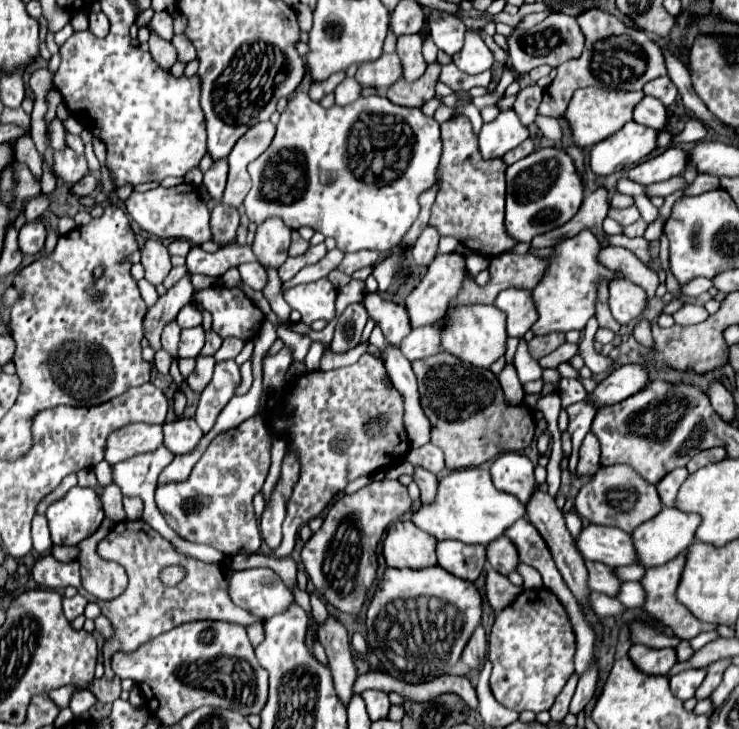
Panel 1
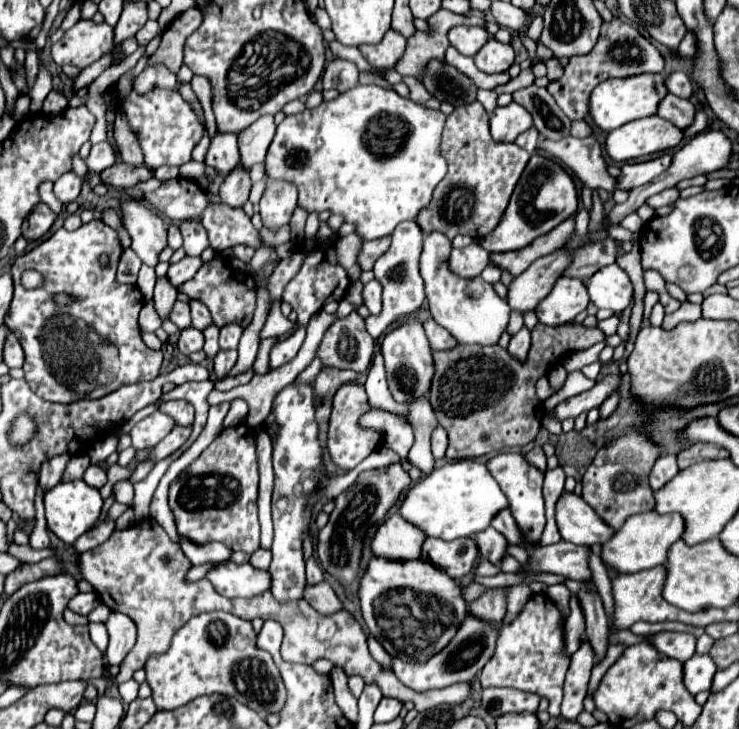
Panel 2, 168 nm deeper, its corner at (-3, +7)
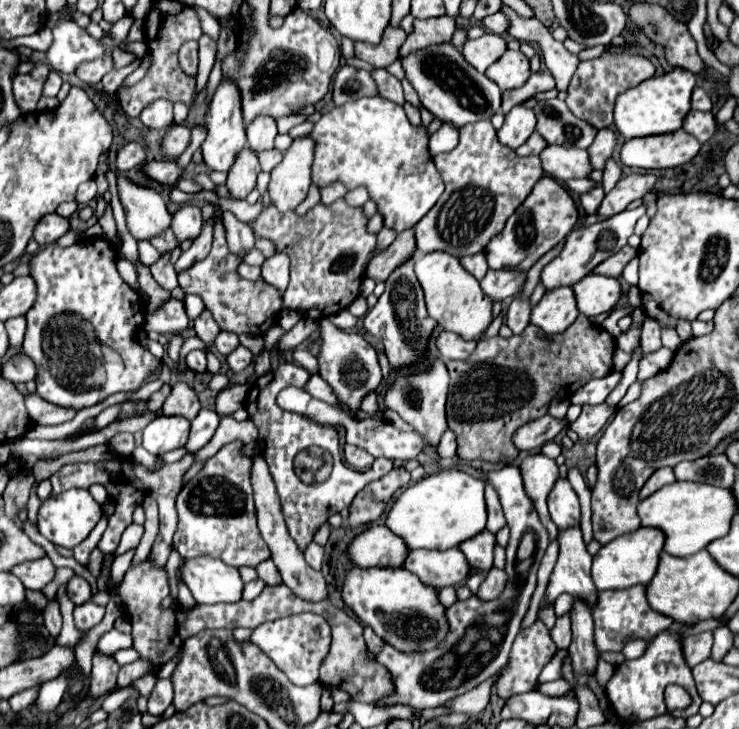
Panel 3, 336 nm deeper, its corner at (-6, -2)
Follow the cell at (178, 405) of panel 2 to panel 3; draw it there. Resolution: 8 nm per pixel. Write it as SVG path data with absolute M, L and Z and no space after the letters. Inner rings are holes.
M178 381L176 385L172 385L172 391L162 405L162 413L180 415L180 417L186 417L192 421L198 415L198 411L200 411L200 401L198 401L198 395L194 393L194 389L188 387L184 381Z

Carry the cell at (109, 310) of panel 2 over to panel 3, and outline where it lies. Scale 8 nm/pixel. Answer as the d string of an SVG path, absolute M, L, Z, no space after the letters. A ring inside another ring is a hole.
M82 239L66 249L58 245L44 247L30 261L30 275L38 285L38 299L32 311L26 313L28 331L24 337L24 353L34 359L38 375L36 393L62 407L84 409L96 405L118 391L134 391L160 363L152 353L136 345L136 335L144 323L146 303L138 291L124 283L116 271L116 249L106 239Z

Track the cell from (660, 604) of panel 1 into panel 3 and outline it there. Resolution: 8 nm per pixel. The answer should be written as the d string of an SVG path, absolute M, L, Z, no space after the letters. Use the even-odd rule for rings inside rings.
M636 585L622 591L600 591L596 609L594 609L594 643L598 653L604 651L622 651L624 643L630 639L650 641L658 633L666 631L672 625L672 619L656 615L644 599L644 585Z

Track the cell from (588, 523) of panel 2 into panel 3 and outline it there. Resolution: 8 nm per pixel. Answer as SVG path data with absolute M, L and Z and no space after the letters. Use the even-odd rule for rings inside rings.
M558 477L558 481L554 483L554 487L548 495L548 509L550 509L552 521L560 529L572 527L572 523L580 523L578 495L572 489L572 485L568 483L568 479Z

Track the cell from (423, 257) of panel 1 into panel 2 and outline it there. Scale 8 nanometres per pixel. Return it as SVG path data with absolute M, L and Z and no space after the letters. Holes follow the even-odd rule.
M431 232L423 240L421 254L421 276L425 280L425 294L429 300L431 316L439 322L459 344L479 344L479 346L495 346L501 334L507 330L509 322L509 304L499 298L491 284L483 278L461 278L449 272L447 260L451 252L451 240L441 232Z

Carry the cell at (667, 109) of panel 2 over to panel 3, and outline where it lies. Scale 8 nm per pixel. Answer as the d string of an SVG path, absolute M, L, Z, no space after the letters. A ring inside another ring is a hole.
M690 111L684 121L684 131L694 135L700 143L706 143L710 137L714 137L718 123L714 113L704 113L704 111Z

